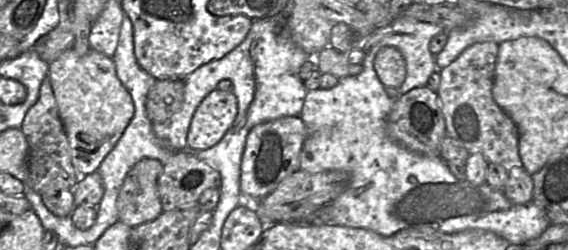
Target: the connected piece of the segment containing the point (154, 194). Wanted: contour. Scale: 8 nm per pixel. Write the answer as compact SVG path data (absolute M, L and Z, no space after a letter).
M142 159L127 173L117 198L119 221L130 228L155 220L163 208L158 179L164 165L155 159Z

